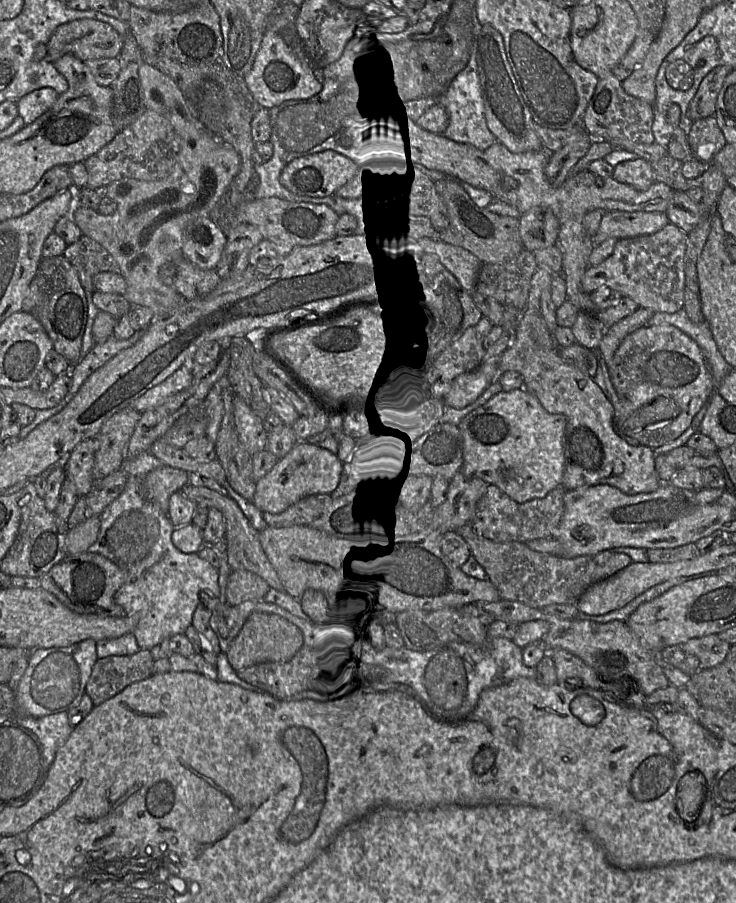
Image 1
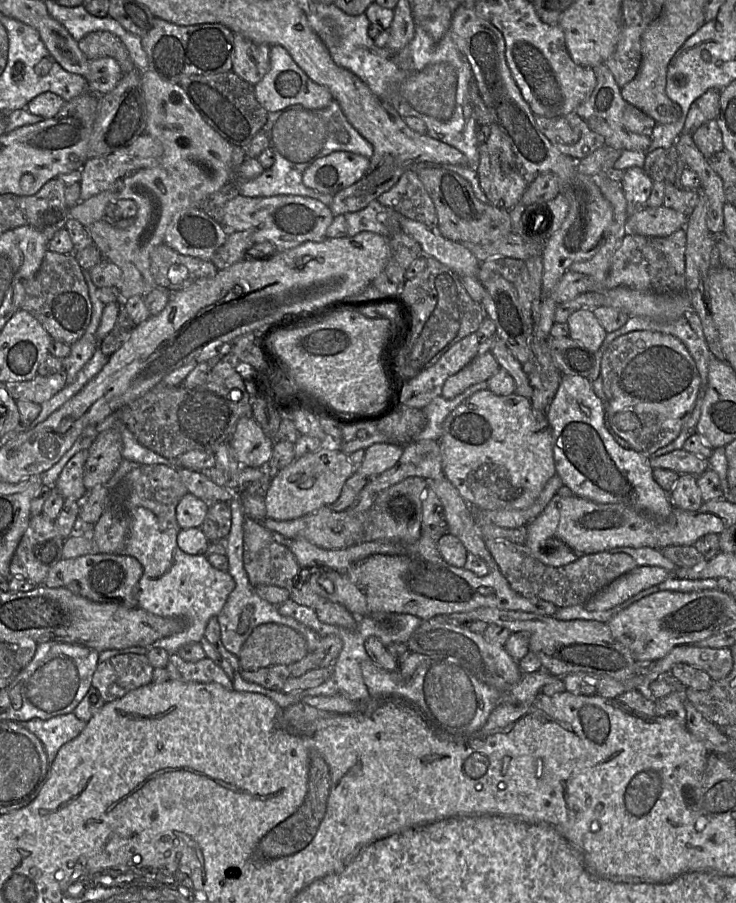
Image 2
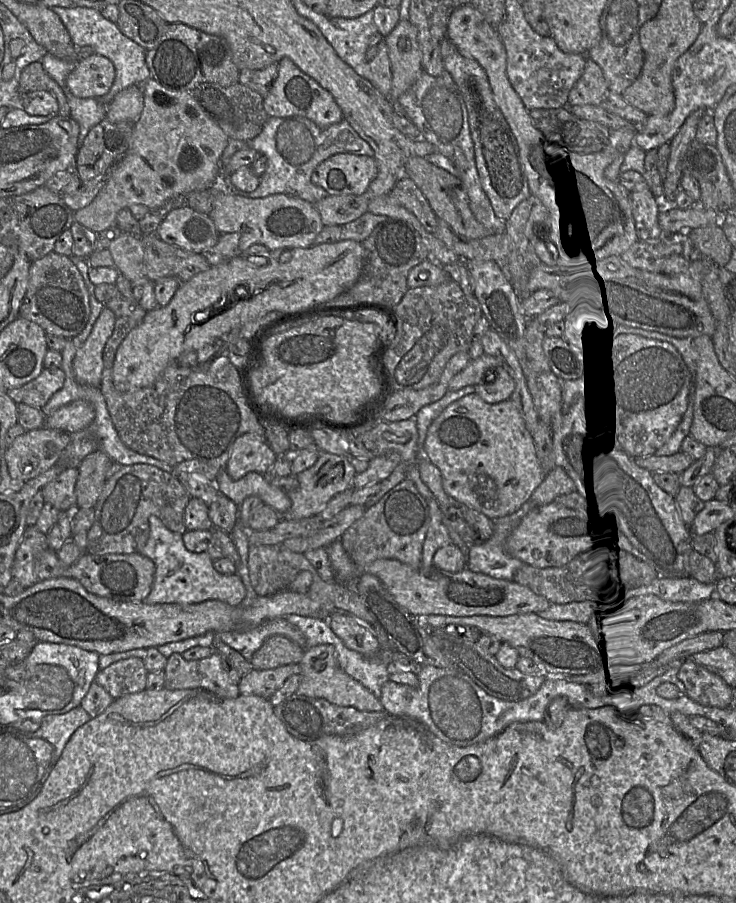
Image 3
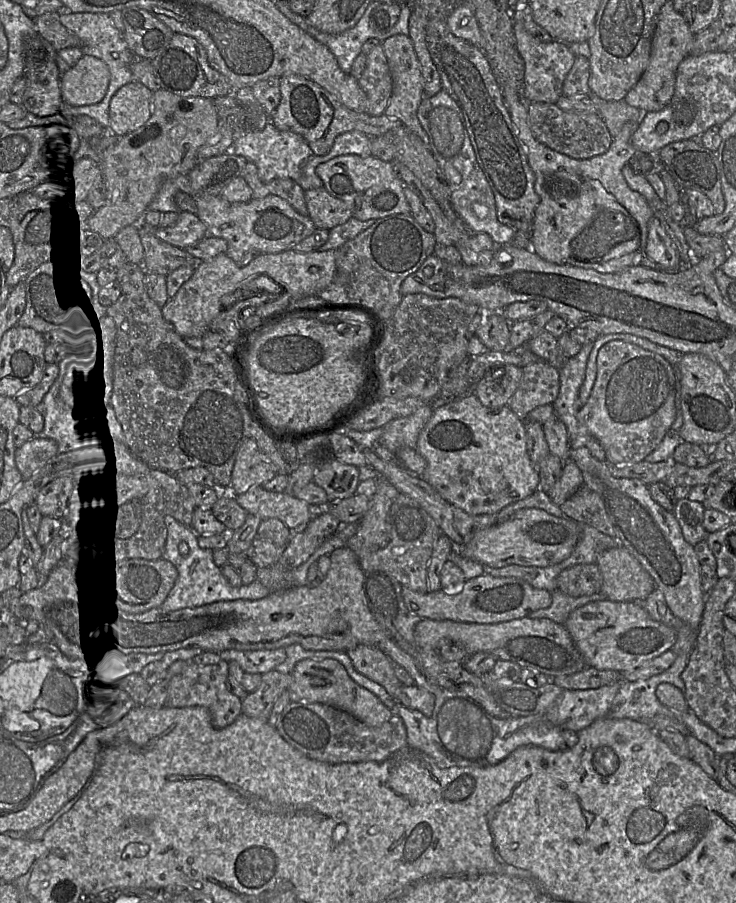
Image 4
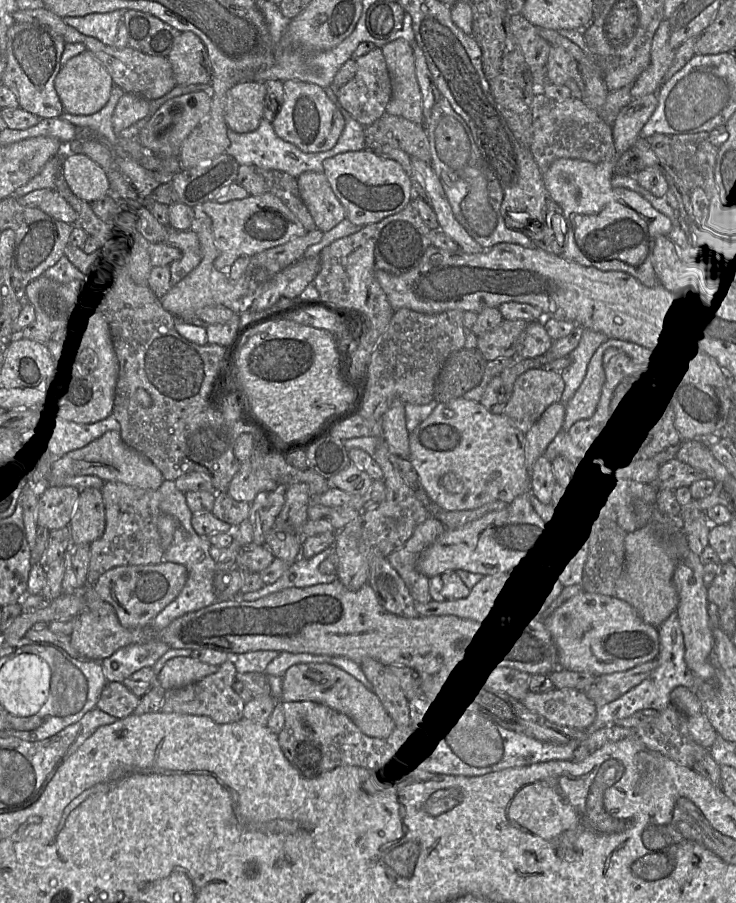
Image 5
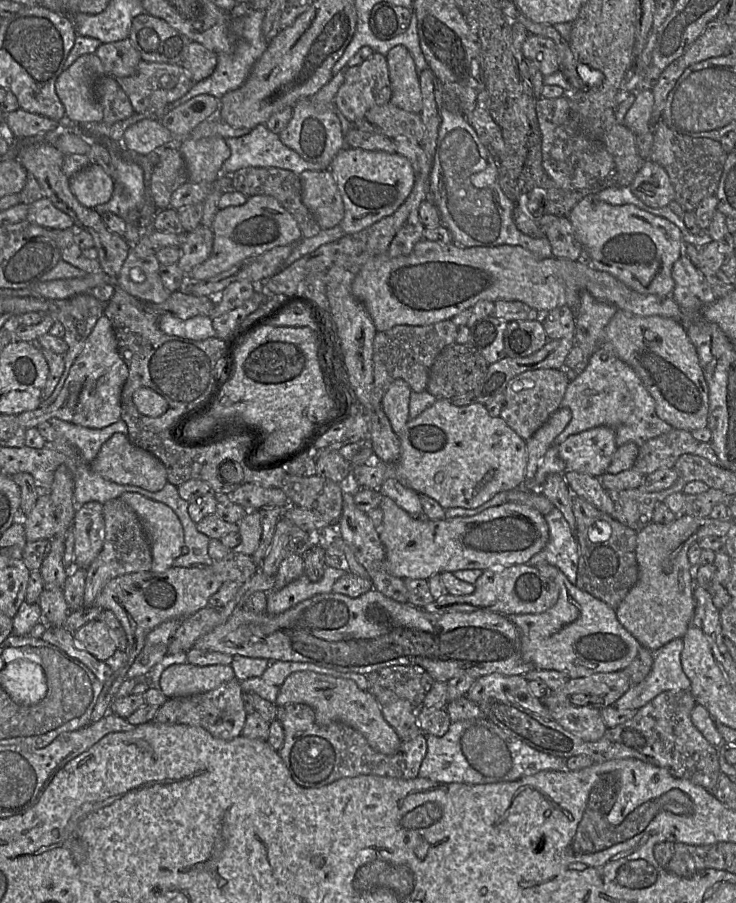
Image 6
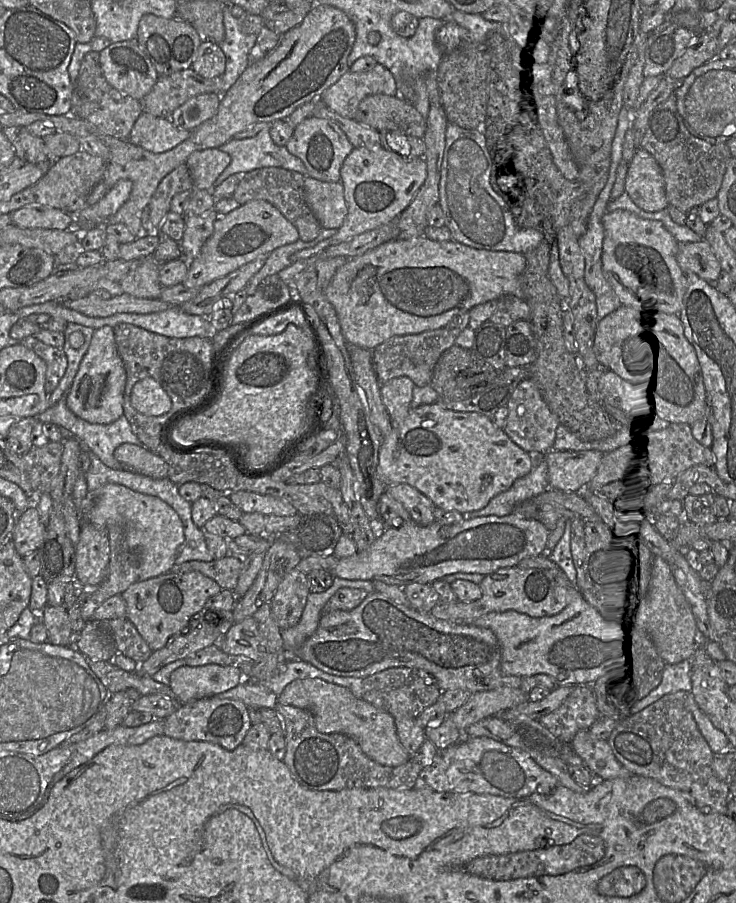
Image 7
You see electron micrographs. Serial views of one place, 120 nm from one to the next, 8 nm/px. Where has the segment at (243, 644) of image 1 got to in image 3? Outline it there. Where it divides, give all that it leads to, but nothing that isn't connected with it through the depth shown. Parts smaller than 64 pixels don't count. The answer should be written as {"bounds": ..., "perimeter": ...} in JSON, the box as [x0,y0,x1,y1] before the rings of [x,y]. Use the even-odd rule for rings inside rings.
{"bounds":[250,635,305,670],"perimeter":[[[283,635],[267,638],[253,654],[250,664],[255,670],[267,670],[288,664],[299,663],[305,649]]]}

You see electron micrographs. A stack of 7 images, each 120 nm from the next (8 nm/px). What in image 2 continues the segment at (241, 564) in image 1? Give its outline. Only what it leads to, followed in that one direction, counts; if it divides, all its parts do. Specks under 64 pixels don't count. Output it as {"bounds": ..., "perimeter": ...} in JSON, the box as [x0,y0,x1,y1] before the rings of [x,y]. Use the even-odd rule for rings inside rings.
{"bounds":[243,517,330,609],"perimeter":[[[246,517],[243,524],[243,565],[248,579],[253,587],[273,585],[285,588],[294,602],[316,609],[323,603],[330,601],[315,593],[306,579],[310,570],[301,569],[295,555],[284,544],[275,540],[274,534],[263,526],[263,523]]]}

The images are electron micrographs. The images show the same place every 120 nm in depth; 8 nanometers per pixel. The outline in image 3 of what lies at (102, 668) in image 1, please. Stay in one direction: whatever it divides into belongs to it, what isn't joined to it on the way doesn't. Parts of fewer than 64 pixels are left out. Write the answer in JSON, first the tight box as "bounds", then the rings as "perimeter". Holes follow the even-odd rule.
{"bounds":[94,657,147,699],"perimeter":[[[130,657],[99,670],[94,681],[117,699],[146,689],[147,675],[143,660]]]}

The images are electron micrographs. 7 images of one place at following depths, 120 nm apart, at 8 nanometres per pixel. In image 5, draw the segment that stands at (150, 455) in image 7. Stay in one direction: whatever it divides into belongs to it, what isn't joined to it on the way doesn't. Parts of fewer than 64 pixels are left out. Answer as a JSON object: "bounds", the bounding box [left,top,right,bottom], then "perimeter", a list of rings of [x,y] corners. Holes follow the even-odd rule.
{"bounds":[51,431,165,490],"perimeter":[[[108,431],[85,447],[71,452],[65,459],[51,464],[52,476],[96,476],[104,482],[121,482],[130,486],[158,490],[165,480],[161,471],[142,453],[129,447],[120,432]]]}

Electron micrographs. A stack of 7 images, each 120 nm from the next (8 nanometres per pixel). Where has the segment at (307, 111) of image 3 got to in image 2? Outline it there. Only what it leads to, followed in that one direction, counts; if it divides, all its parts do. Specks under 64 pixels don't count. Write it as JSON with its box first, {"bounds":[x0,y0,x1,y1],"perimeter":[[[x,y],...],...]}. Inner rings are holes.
{"bounds":[254,45,333,112],"perimeter":[[[281,45],[270,47],[270,68],[254,85],[254,93],[258,102],[268,112],[277,112],[291,105],[301,105],[311,110],[322,109],[333,100],[328,88],[313,82]]]}

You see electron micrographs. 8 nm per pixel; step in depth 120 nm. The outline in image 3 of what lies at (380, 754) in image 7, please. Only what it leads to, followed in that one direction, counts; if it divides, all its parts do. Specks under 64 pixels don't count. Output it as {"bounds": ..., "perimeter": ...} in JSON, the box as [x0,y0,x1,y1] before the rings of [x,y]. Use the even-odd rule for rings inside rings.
{"bounds":[296,644,384,712],"perimeter":[[[320,644],[305,650],[302,660],[300,683],[296,694],[311,698],[323,698],[332,704],[343,707],[354,707],[360,711],[380,712],[384,707],[380,699],[360,682],[344,672],[337,663],[336,649],[333,645]]]}

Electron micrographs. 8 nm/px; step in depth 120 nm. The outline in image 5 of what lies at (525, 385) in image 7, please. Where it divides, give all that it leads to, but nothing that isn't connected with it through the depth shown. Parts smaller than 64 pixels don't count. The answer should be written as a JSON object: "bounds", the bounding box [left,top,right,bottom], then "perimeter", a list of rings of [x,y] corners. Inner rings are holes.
{"bounds":[502,368,564,433],"perimeter":[[[543,368],[528,370],[514,382],[502,414],[521,432],[527,433],[550,405],[560,402],[564,387],[558,371]]]}

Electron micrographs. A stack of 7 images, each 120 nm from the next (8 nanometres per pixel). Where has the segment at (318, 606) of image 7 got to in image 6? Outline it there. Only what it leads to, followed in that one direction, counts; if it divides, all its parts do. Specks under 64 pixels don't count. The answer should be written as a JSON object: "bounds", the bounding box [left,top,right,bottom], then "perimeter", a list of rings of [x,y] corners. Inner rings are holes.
{"bounds":[267,566,346,614],"perimeter":[[[330,566],[325,567],[324,575],[321,580],[317,582],[312,582],[305,574],[300,576],[298,579],[289,583],[285,587],[280,590],[272,590],[269,591],[269,595],[267,597],[267,610],[268,614],[280,614],[298,603],[309,599],[318,594],[330,593],[332,592],[332,588],[336,581],[346,574],[346,571],[343,569],[332,568]]]}

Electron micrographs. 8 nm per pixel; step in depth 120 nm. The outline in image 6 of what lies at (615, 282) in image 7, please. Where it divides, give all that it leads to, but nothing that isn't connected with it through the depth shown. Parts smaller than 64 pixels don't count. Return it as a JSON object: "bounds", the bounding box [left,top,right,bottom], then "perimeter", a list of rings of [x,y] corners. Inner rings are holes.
{"bounds":[568,195,684,298],"perimeter":[[[591,195],[578,202],[568,215],[583,247],[584,260],[607,272],[632,290],[661,298],[672,296],[674,263],[684,255],[679,228],[667,219],[633,204],[611,205]]]}

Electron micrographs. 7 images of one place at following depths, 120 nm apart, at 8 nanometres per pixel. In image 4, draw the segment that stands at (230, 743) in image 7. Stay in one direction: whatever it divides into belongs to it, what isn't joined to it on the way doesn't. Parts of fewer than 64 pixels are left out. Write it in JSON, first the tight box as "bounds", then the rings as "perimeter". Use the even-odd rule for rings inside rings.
{"bounds":[165,660,242,728],"perimeter":[[[224,660],[209,665],[198,665],[189,661],[181,673],[168,680],[165,705],[169,707],[204,707],[208,710],[211,723],[215,728],[226,727],[242,713],[242,700],[229,691],[226,686],[228,674],[228,663]]]}

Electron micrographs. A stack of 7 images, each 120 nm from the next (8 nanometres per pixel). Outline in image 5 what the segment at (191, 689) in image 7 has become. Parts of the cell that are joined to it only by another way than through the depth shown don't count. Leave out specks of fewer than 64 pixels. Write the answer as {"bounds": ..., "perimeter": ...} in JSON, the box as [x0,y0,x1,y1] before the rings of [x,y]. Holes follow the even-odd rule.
{"bounds":[156,657,218,691],"perimeter":[[[190,657],[169,659],[156,676],[156,684],[164,691],[182,688],[215,673],[218,666],[198,662]]]}

